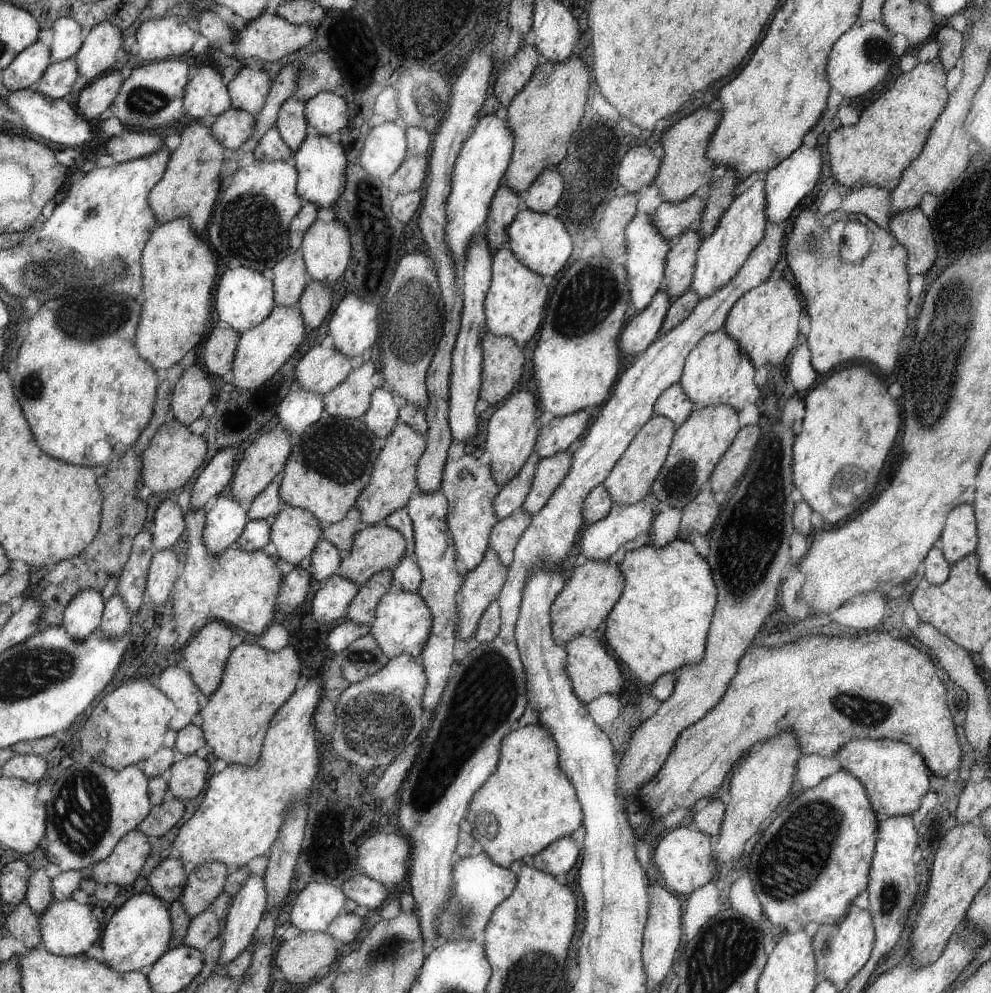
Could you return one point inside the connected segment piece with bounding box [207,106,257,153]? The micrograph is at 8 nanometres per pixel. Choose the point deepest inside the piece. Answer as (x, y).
(233, 128)

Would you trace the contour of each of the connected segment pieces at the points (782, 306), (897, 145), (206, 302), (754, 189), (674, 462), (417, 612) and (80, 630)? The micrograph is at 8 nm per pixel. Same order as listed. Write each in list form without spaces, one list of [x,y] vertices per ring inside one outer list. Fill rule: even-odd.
[[[774,276],[740,298],[727,317],[723,329],[736,339],[754,363],[756,370],[769,364],[780,366],[796,346],[800,314],[802,314],[802,302],[794,286],[786,279]]]
[[[950,25],[942,26],[935,35],[940,45],[938,57],[900,74],[888,90],[862,110],[855,125],[836,127],[829,134],[828,156],[835,182],[852,189],[874,185],[891,191],[900,184],[905,170],[920,156],[930,129],[946,108],[949,99],[944,85],[946,75],[956,66],[966,38],[967,34]]]
[[[179,218],[158,225],[142,252],[143,296],[140,302],[143,310],[137,330],[137,347],[142,358],[146,359],[156,370],[164,374],[168,368],[180,363],[182,356],[198,346],[204,336],[204,326],[209,324],[212,308],[212,292],[218,276],[218,260],[210,246],[192,232],[189,218]]]
[[[755,181],[750,188],[738,195],[724,213],[723,219],[714,229],[712,236],[705,238],[697,254],[695,280],[690,290],[700,299],[718,293],[736,276],[751,256],[756,245],[763,241],[767,230],[767,193],[764,181]]]
[[[731,406],[696,408],[688,420],[676,429],[662,472],[651,489],[651,499],[656,504],[661,503],[682,511],[702,492],[700,486],[711,478],[715,466],[731,448],[739,433],[738,414]]]
[[[413,556],[404,557],[391,571],[394,588],[379,602],[376,618],[368,625],[369,633],[376,639],[389,659],[399,657],[401,654],[409,654],[418,658],[431,638],[433,626],[432,610],[417,592],[423,574]]]
[[[83,590],[68,604],[61,624],[67,628],[71,637],[83,641],[99,628],[105,606],[106,602],[99,590]]]

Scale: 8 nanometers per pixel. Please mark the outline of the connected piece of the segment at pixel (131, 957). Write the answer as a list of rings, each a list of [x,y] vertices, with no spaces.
[[[149,891],[131,896],[121,908],[116,909],[113,917],[107,922],[107,928],[104,929],[103,938],[100,941],[104,963],[121,973],[138,971],[147,975],[160,957],[171,949],[172,933],[172,917],[167,904],[161,898]]]

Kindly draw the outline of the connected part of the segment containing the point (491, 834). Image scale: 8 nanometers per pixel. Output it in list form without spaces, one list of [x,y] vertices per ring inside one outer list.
[[[538,722],[535,725],[518,726],[503,738],[499,766],[475,792],[467,820],[473,826],[472,835],[494,864],[508,869],[512,862],[522,860],[526,854],[530,854],[534,857],[536,868],[556,876],[571,872],[580,856],[582,849],[572,837],[572,832],[582,824],[582,809],[576,786],[559,762],[559,749],[551,731]]]

